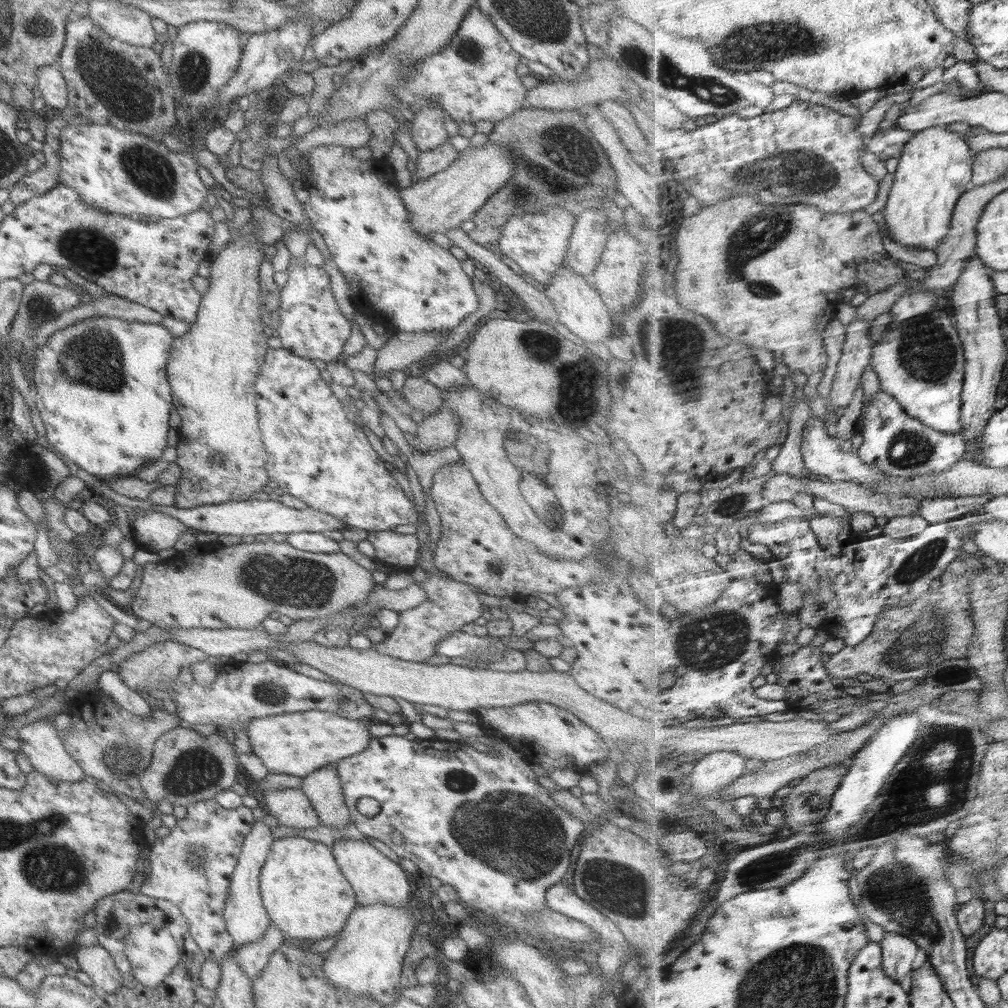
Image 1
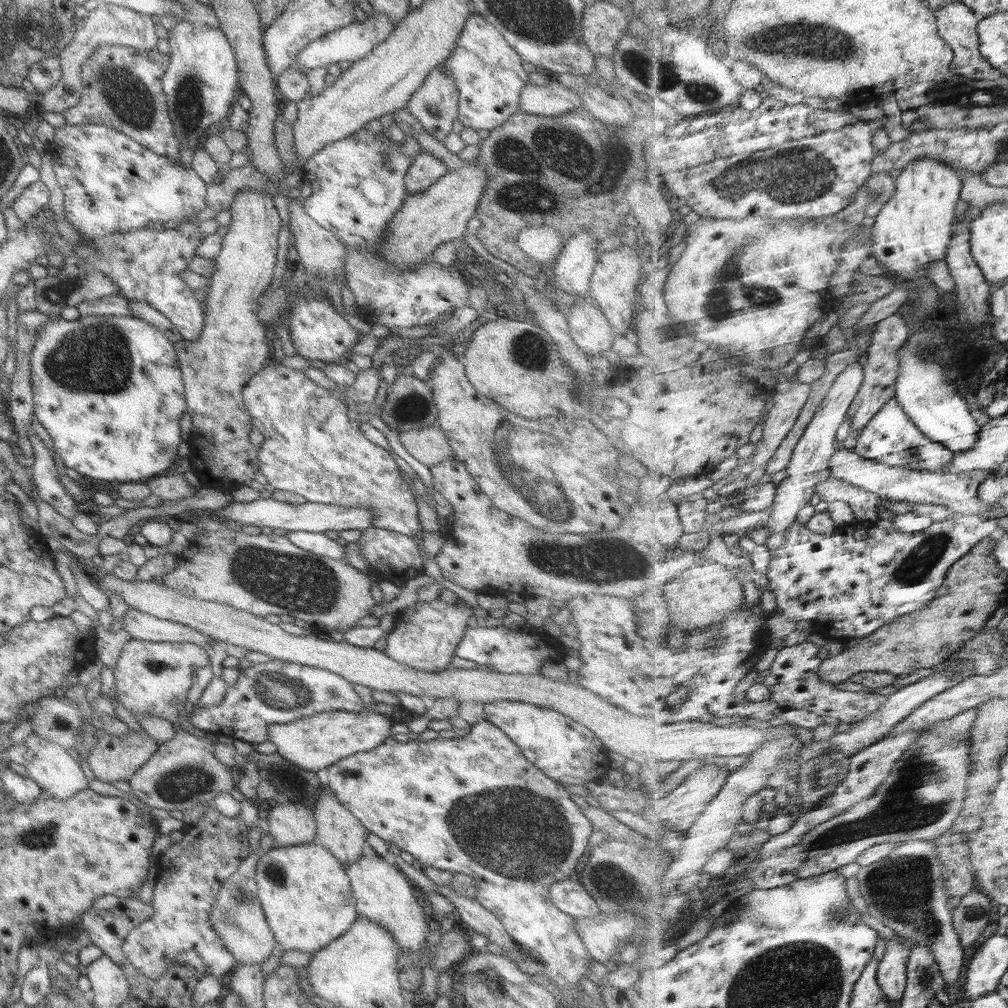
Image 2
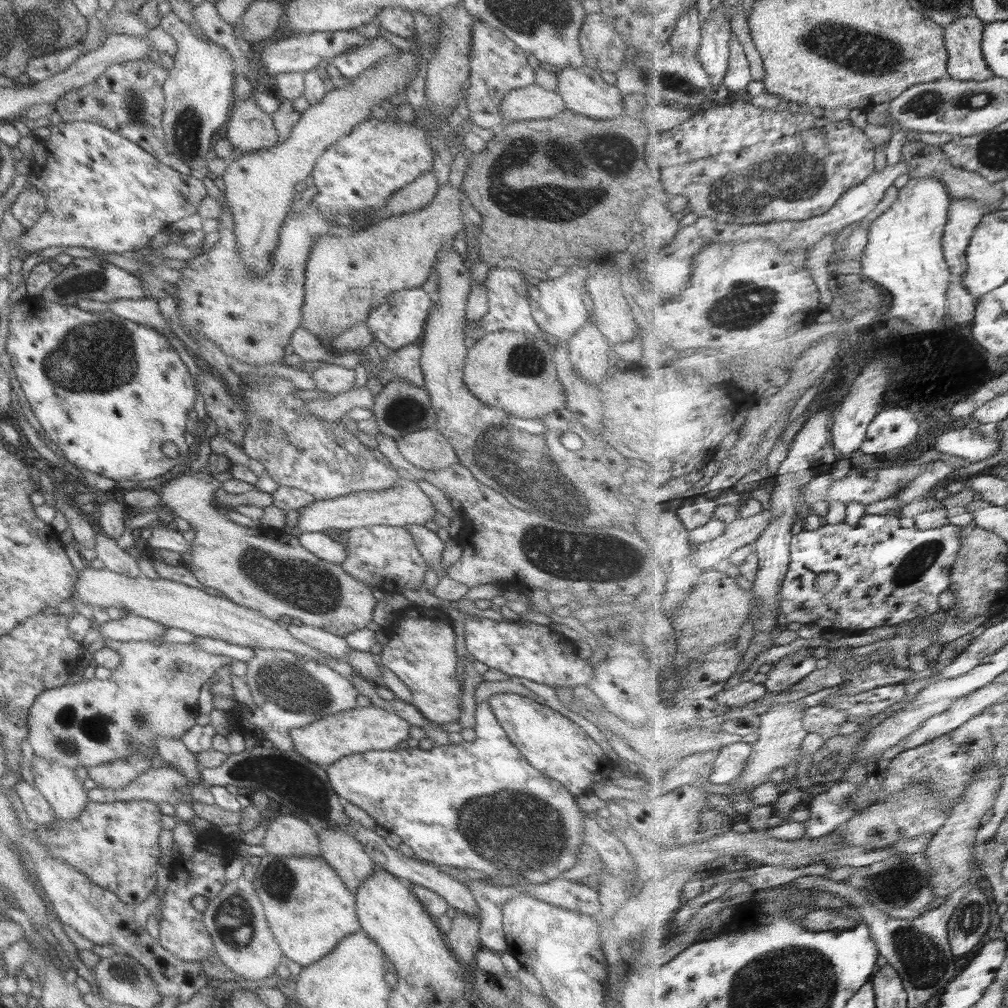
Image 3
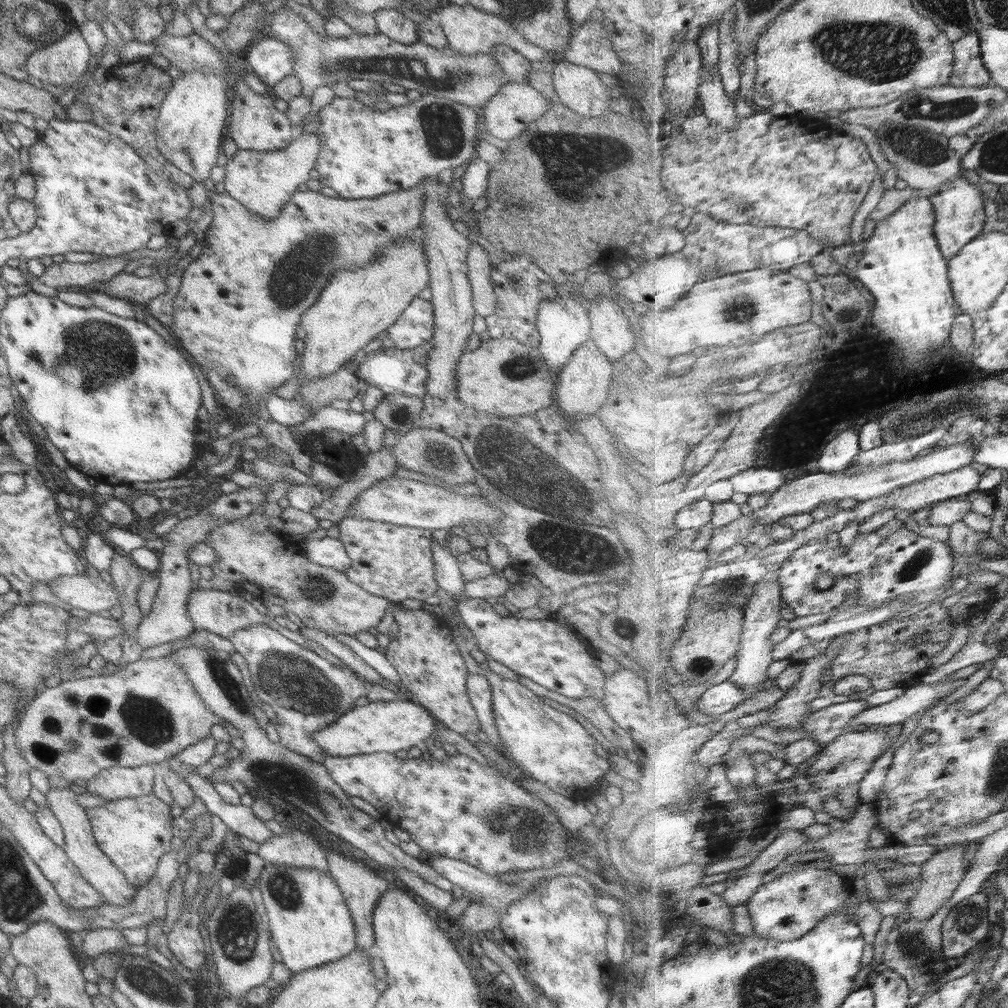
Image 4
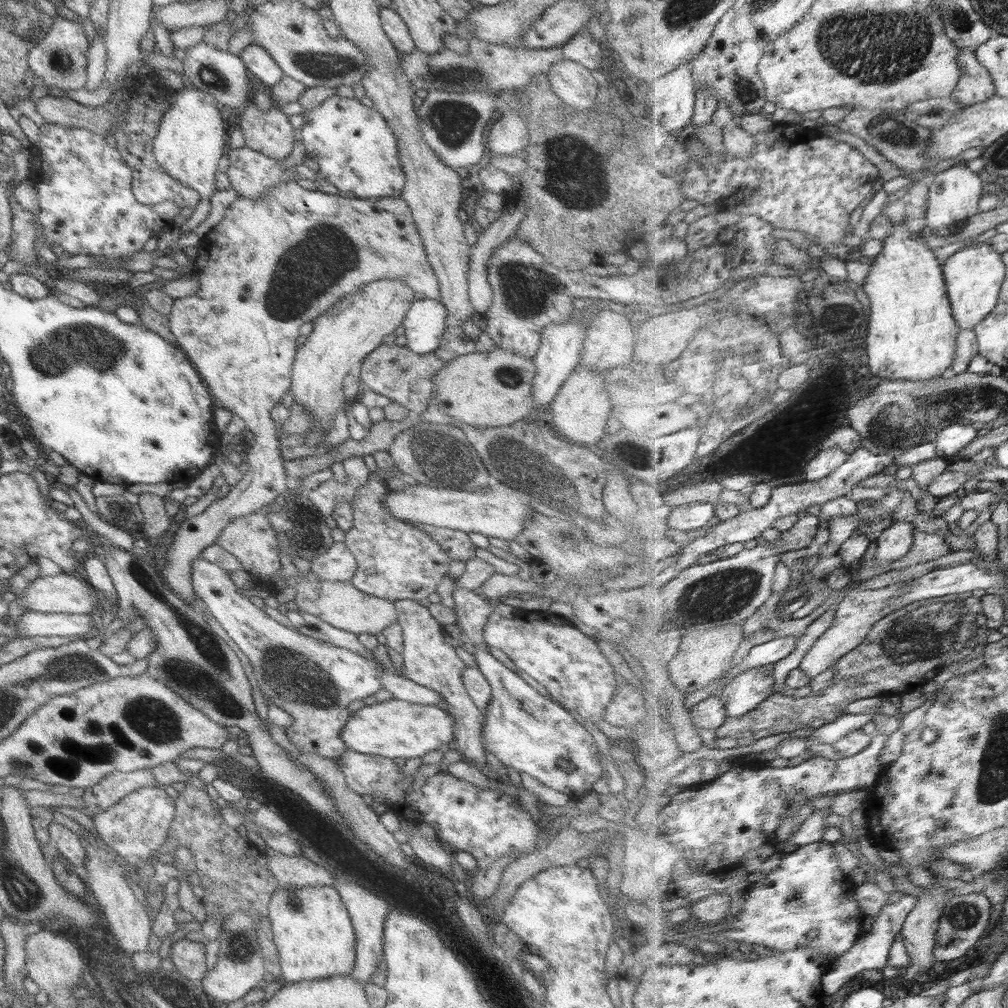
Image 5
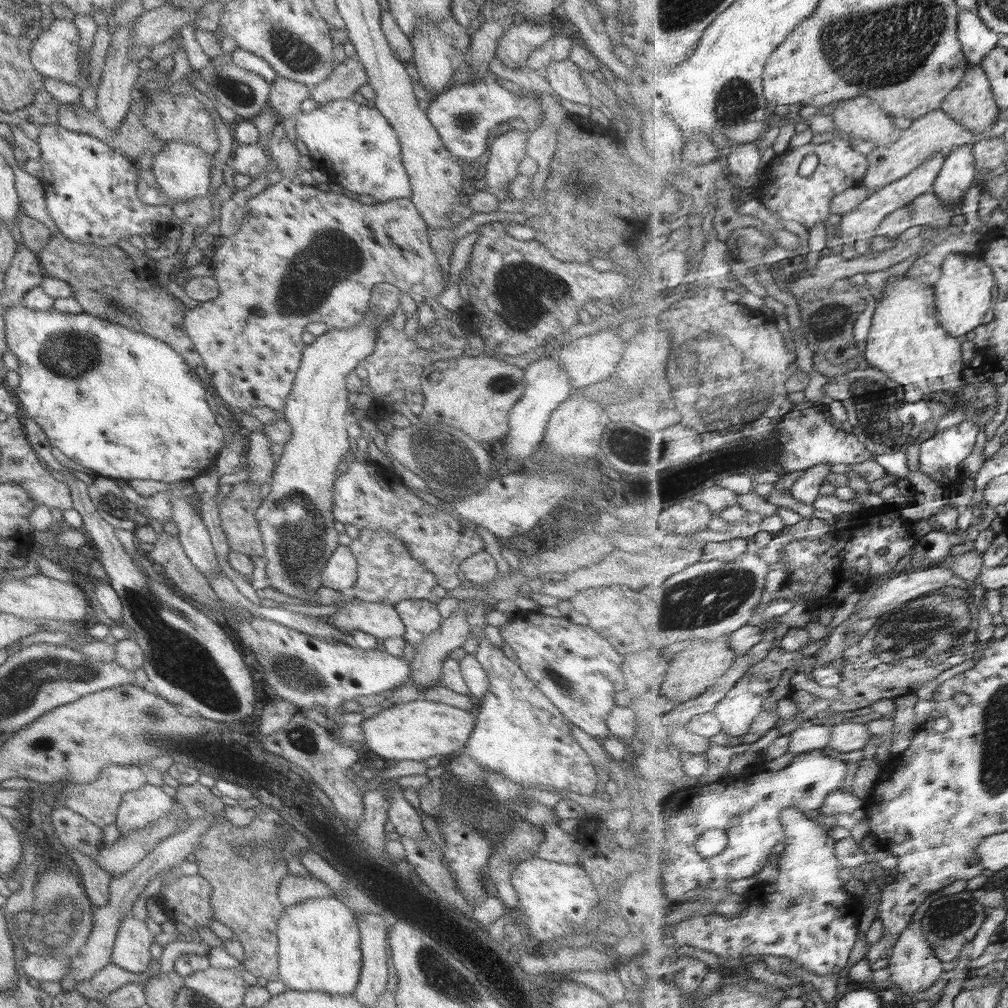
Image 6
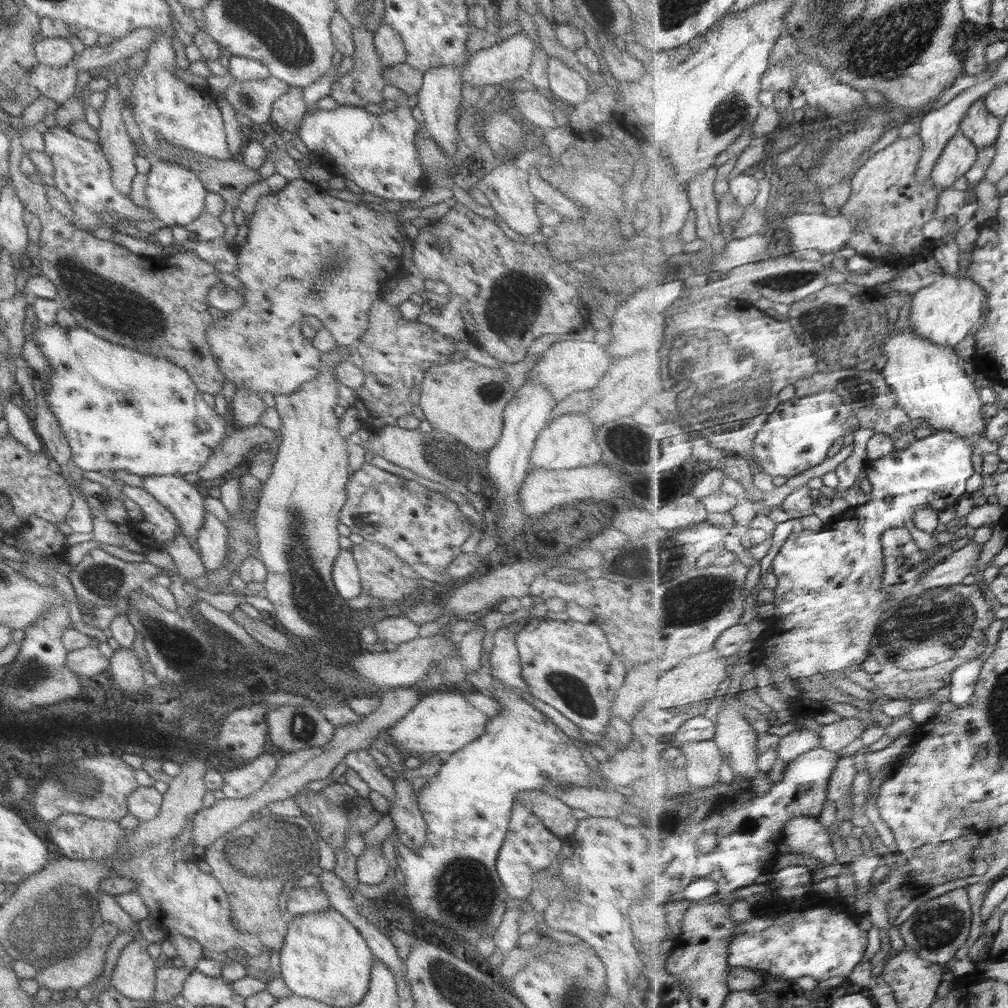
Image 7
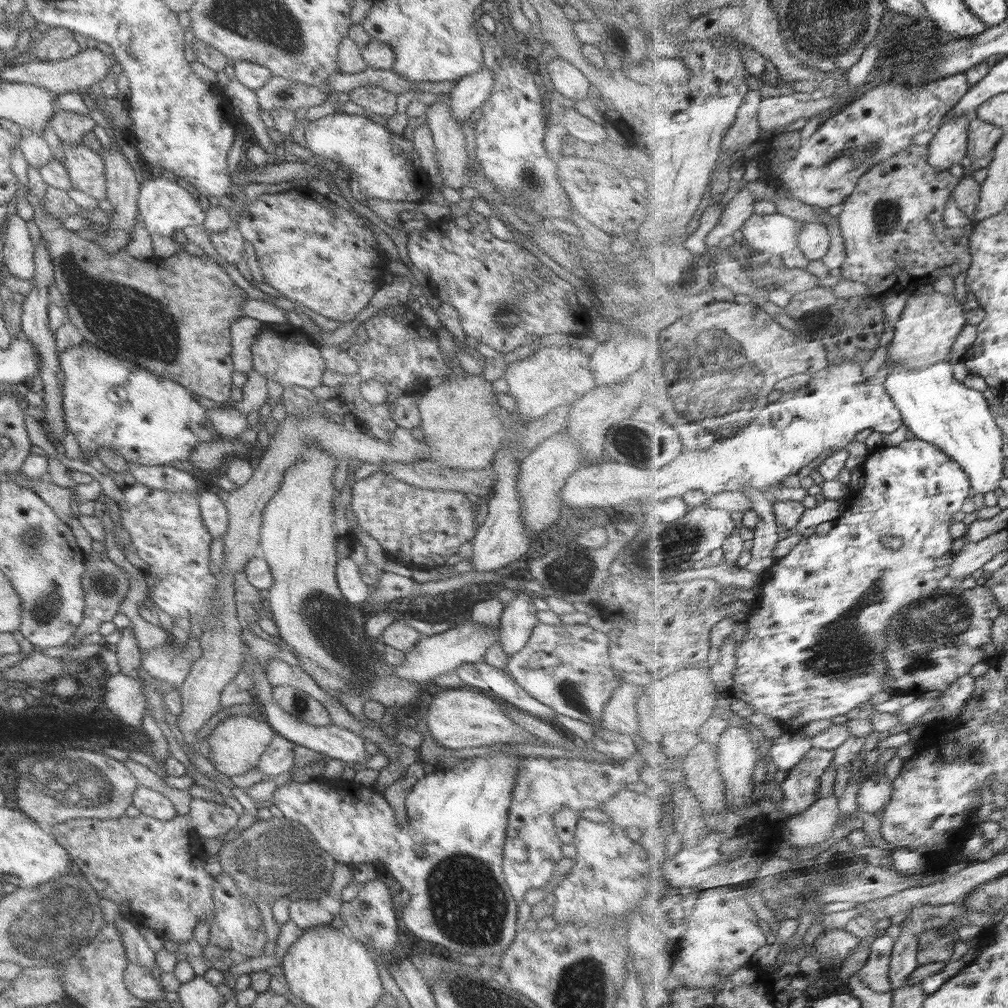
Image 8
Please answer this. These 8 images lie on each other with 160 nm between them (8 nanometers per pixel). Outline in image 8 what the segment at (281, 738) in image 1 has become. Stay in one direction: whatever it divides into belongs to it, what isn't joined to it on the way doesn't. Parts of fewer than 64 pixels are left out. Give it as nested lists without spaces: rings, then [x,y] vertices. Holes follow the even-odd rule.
[[[447,688],[432,695],[425,719],[435,744],[449,750],[532,742],[534,736],[517,726],[500,707],[500,701],[472,689]]]

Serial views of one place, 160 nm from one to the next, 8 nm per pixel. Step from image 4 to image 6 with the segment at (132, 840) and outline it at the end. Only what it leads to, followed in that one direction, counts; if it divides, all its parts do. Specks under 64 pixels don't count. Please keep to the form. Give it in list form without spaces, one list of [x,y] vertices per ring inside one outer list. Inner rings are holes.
[[[145,783],[130,791],[121,796],[115,813],[113,823],[119,828],[119,837],[154,823],[173,808],[173,798],[166,796],[158,786]]]

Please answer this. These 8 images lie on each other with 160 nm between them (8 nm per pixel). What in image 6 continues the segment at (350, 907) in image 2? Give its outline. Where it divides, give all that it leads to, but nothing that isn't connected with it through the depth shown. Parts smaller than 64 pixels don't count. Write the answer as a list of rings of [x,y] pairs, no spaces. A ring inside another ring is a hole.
[[[310,898],[284,907],[284,913],[277,919],[277,978],[288,990],[297,992],[317,991],[329,996],[351,995],[359,980],[361,957],[359,931],[356,918],[337,898]]]

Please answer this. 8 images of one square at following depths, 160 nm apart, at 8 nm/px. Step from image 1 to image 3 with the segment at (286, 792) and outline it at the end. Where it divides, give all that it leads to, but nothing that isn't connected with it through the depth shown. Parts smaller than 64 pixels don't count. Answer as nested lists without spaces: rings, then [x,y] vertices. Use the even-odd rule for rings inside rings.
[[[279,814],[264,828],[261,846],[271,856],[315,858],[320,856],[318,836],[306,820]]]

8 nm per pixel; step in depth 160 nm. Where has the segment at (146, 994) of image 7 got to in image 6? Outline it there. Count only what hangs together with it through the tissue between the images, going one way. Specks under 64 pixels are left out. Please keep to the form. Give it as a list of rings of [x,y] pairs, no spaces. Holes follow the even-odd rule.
[[[128,910],[117,929],[110,963],[131,974],[146,971],[150,961],[149,946],[153,942],[153,937],[144,921],[134,919]]]

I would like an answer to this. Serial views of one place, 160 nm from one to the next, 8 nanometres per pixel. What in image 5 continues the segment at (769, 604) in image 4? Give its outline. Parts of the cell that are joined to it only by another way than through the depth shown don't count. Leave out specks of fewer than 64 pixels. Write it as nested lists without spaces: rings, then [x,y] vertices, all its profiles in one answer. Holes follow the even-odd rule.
[[[771,666],[741,673],[720,694],[728,718],[741,718],[753,712],[773,695],[775,678]]]

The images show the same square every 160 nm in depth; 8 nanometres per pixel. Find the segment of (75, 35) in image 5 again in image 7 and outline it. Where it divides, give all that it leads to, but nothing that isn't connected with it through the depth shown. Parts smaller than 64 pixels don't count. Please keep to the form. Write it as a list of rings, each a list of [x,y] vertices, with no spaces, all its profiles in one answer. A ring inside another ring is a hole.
[[[43,38],[39,42],[34,42],[32,52],[37,65],[47,66],[47,68],[63,68],[74,58],[74,52],[67,39],[63,38]]]

